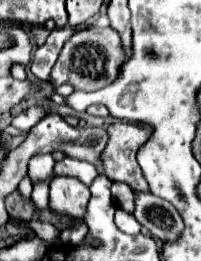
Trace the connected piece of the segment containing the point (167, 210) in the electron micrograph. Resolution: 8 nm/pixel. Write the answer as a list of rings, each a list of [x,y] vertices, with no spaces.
[[[136,194],[136,220],[160,242],[174,242],[184,232],[180,212],[154,194]]]

